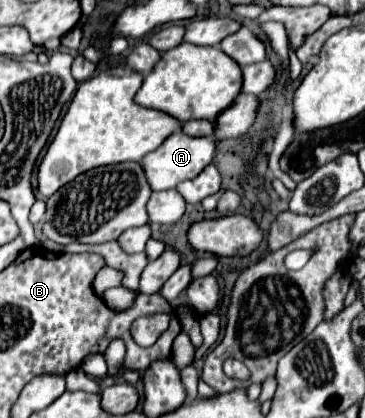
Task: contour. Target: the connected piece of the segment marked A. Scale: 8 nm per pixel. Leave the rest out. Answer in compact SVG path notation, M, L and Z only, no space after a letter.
M184 132L172 134L168 140L162 142L162 146L150 154L144 156L144 172L148 174L148 184L152 190L168 190L176 188L180 182L196 178L208 164L212 164L216 156L216 140L214 138L194 138Z

